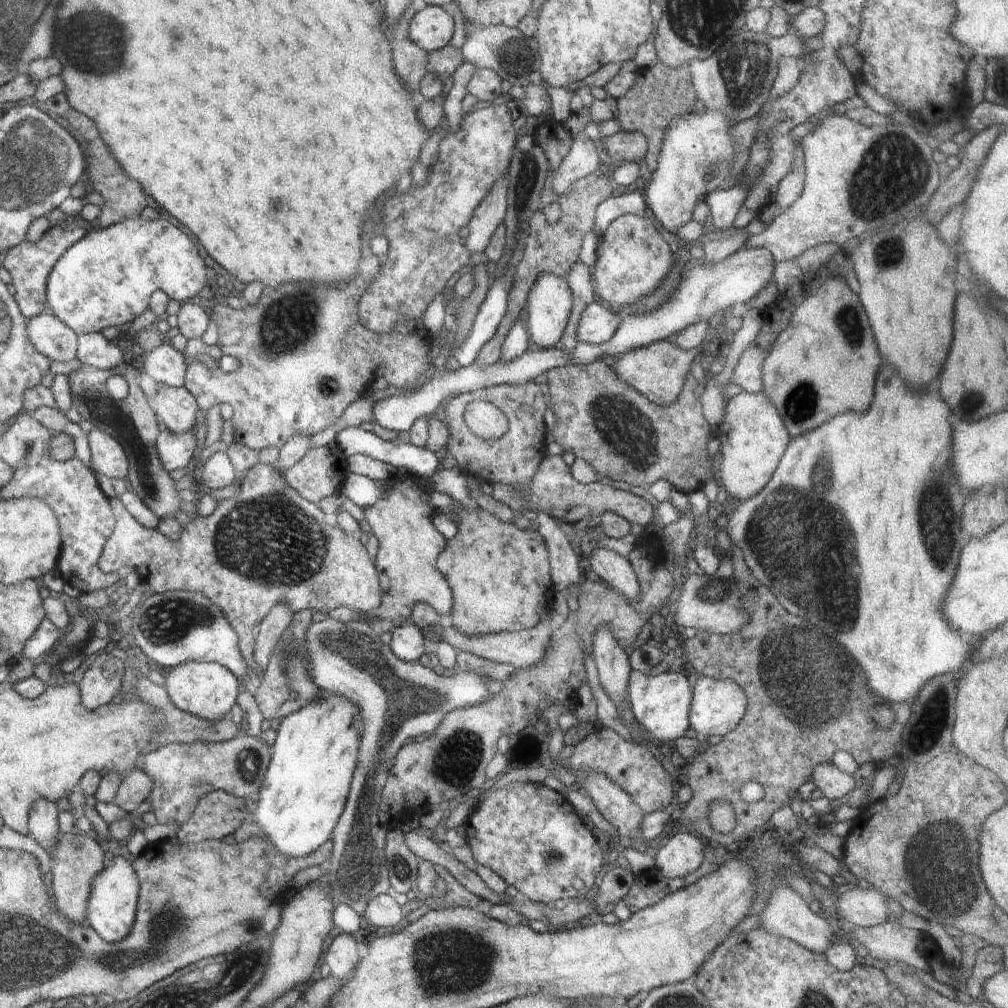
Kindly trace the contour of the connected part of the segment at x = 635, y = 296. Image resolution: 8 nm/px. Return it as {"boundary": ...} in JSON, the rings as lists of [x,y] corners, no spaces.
{"boundary":[[[650,214],[620,216],[608,226],[597,249],[596,266],[592,271],[597,300],[611,310],[619,311],[624,306],[646,298],[666,280],[674,264],[673,256],[676,251]]]}

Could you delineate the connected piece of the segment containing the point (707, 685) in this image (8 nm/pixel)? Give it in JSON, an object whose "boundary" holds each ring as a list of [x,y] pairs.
{"boundary":[[[698,675],[696,685],[693,689],[692,704],[690,708],[689,722],[694,732],[699,737],[720,734],[723,737],[738,727],[742,718],[745,717],[745,710],[748,704],[745,691],[738,682],[732,678],[708,678],[708,676]]]}

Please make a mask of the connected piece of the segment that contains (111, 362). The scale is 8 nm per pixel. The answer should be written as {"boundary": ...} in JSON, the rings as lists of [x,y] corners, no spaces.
{"boundary":[[[85,333],[77,336],[77,358],[82,364],[110,370],[122,362],[122,352],[101,333]]]}

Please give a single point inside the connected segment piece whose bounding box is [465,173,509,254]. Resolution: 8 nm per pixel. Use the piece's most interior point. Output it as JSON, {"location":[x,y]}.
{"location":[490,214]}

